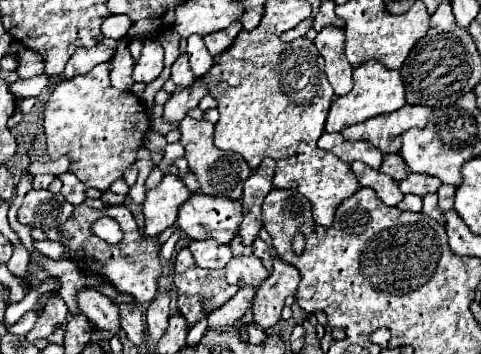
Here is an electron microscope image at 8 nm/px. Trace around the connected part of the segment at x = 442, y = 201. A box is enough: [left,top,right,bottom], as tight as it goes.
[436,185,456,211]

